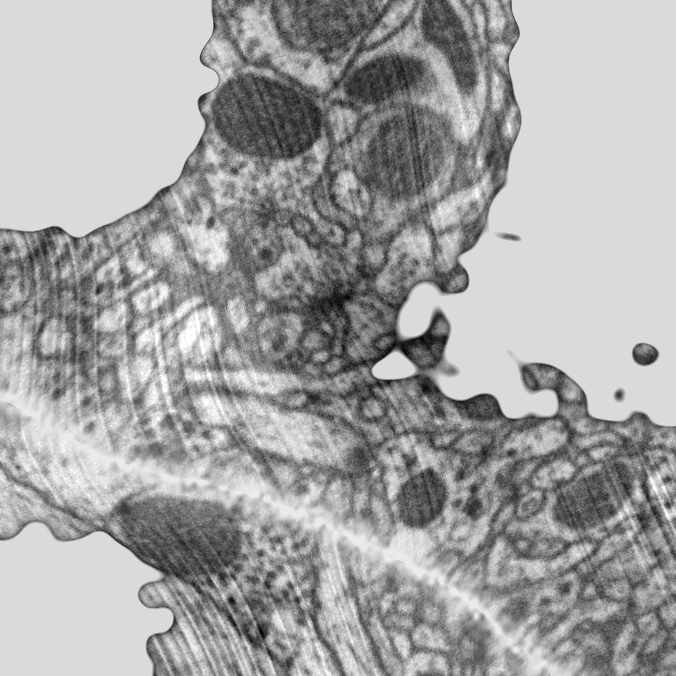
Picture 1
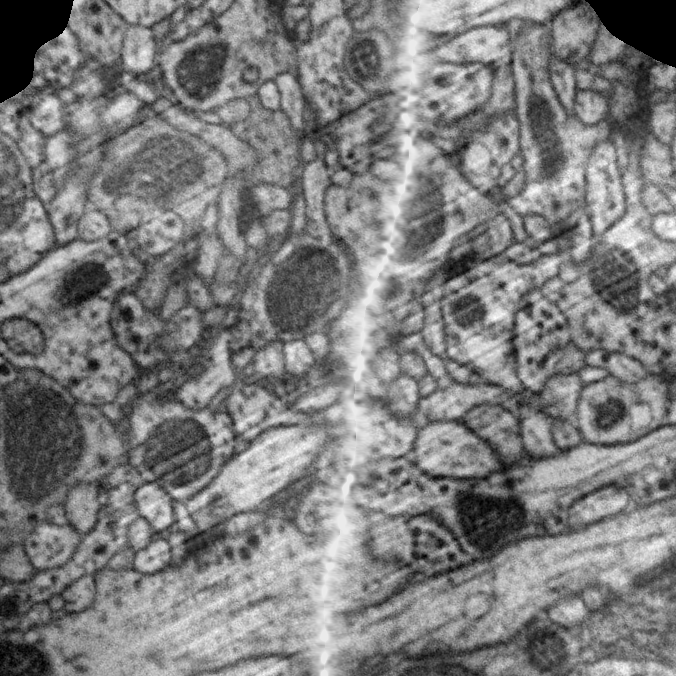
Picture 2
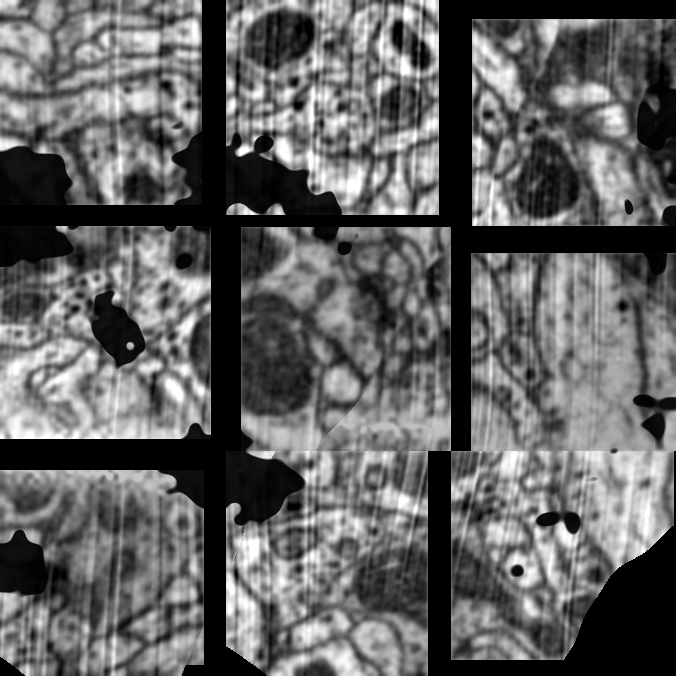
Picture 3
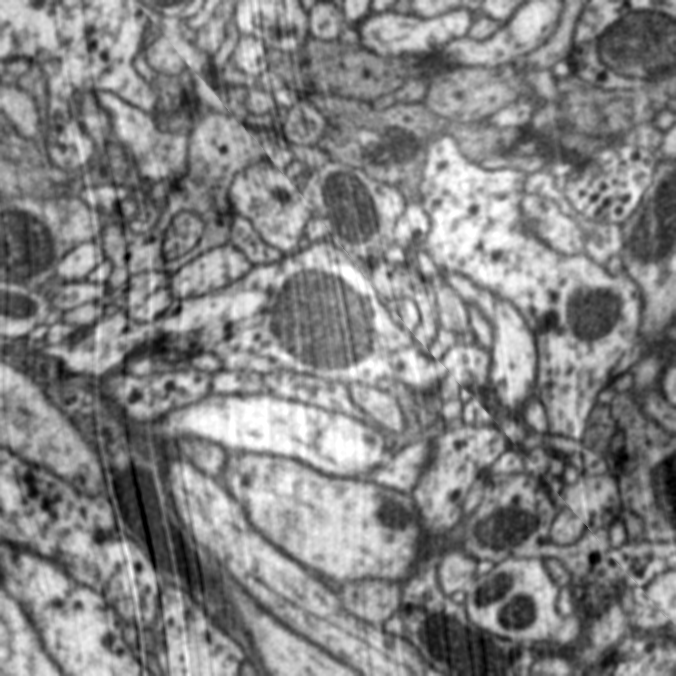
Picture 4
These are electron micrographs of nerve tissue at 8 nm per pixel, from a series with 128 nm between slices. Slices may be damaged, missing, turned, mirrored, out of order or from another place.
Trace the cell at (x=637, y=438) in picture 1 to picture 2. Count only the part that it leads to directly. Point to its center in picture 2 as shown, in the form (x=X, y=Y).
(x=455, y=90)

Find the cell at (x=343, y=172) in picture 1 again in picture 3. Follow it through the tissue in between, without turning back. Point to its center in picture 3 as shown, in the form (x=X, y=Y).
(x=182, y=521)

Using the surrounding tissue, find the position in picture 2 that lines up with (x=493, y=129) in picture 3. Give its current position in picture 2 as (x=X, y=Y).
(x=568, y=471)

